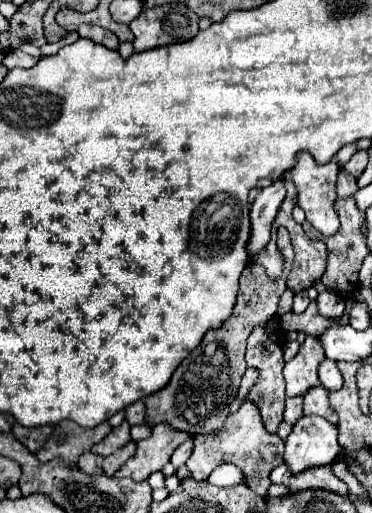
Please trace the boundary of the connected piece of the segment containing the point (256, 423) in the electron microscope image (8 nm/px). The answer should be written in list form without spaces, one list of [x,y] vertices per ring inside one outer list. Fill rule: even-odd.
[[[253,400],[245,402],[237,412],[229,414],[229,418],[225,420],[225,424],[219,432],[197,434],[193,438],[193,442],[195,442],[195,448],[193,448],[191,458],[187,460],[187,468],[191,472],[189,478],[205,480],[221,462],[233,462],[241,468],[247,486],[253,492],[257,492],[259,496],[265,496],[267,488],[271,486],[271,480],[269,480],[271,470],[285,462],[283,460],[285,442],[277,434],[271,434],[265,430],[259,406]]]

